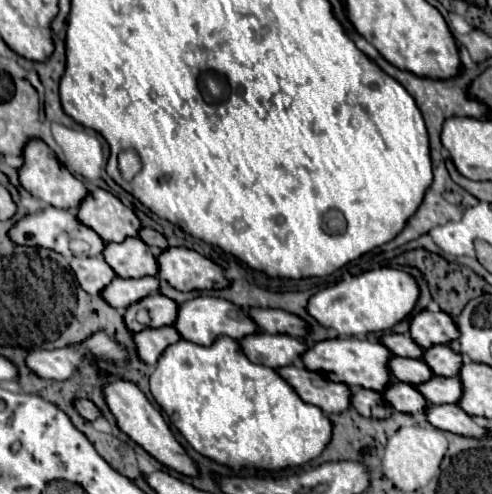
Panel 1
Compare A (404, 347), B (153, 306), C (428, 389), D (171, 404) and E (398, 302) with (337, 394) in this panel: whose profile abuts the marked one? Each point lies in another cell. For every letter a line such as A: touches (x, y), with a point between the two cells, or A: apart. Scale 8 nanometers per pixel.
A: apart
B: apart
C: apart
D: touches (299, 395)
E: apart

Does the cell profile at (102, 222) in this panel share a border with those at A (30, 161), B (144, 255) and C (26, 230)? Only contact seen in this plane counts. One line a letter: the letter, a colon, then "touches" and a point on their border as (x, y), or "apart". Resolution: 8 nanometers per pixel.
A: touches (82, 201)
B: touches (122, 241)
C: touches (91, 228)

